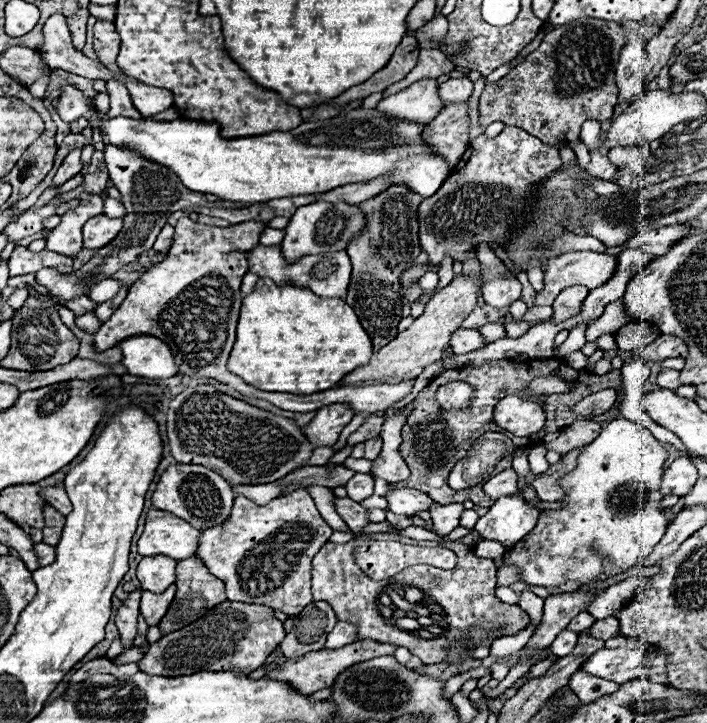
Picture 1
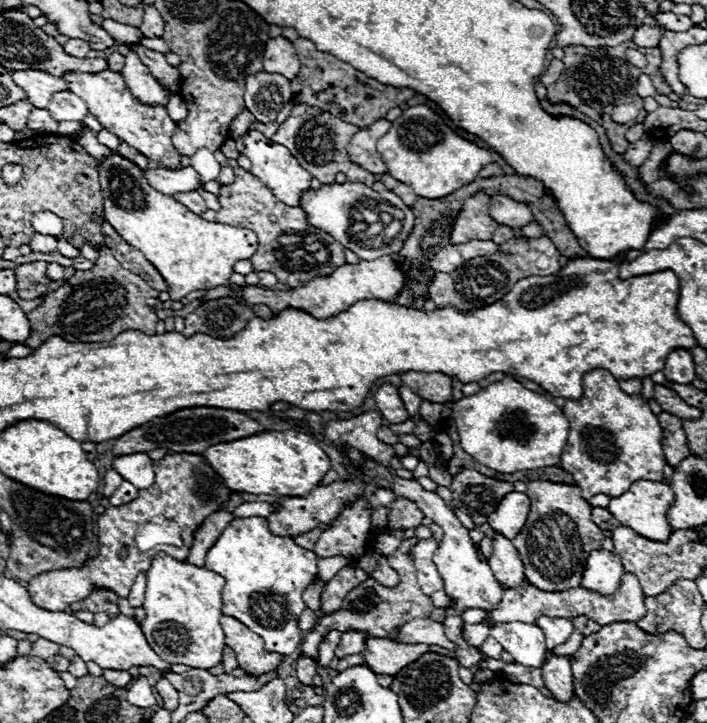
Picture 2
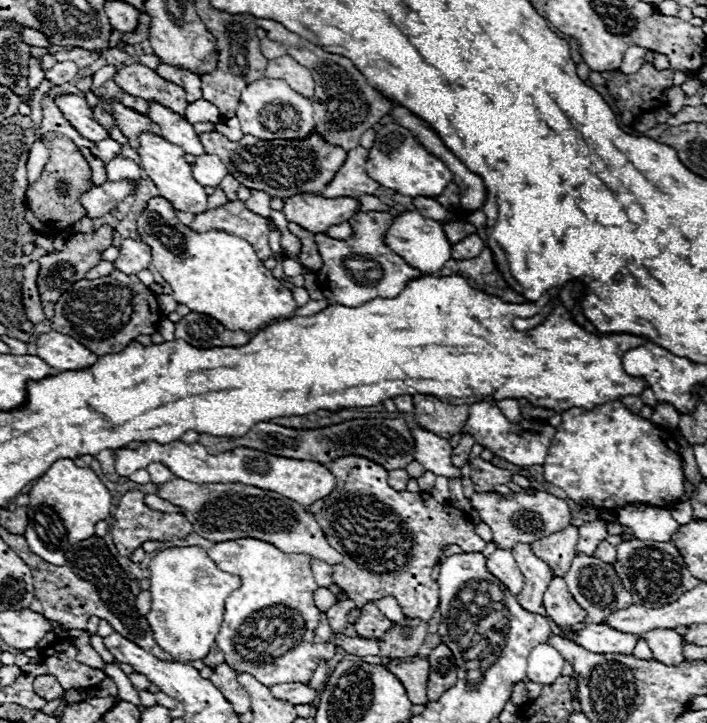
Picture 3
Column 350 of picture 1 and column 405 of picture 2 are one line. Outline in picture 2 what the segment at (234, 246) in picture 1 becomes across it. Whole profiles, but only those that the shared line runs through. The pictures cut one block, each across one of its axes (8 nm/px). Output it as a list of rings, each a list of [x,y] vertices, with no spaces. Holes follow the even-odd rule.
[[[400,386],[398,390],[400,390],[400,398],[402,398],[402,402],[404,402],[406,412],[408,412],[410,416],[418,416],[420,405],[422,404],[422,398],[420,398],[418,394],[414,394],[408,386]]]

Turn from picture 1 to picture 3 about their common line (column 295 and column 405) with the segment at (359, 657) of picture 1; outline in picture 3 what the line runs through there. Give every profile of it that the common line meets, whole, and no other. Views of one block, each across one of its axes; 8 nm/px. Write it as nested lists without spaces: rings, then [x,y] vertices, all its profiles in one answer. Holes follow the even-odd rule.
[[[398,658],[390,666],[390,672],[398,676],[410,696],[410,702],[416,704],[428,704],[428,676],[430,676],[430,664],[426,658]]]

